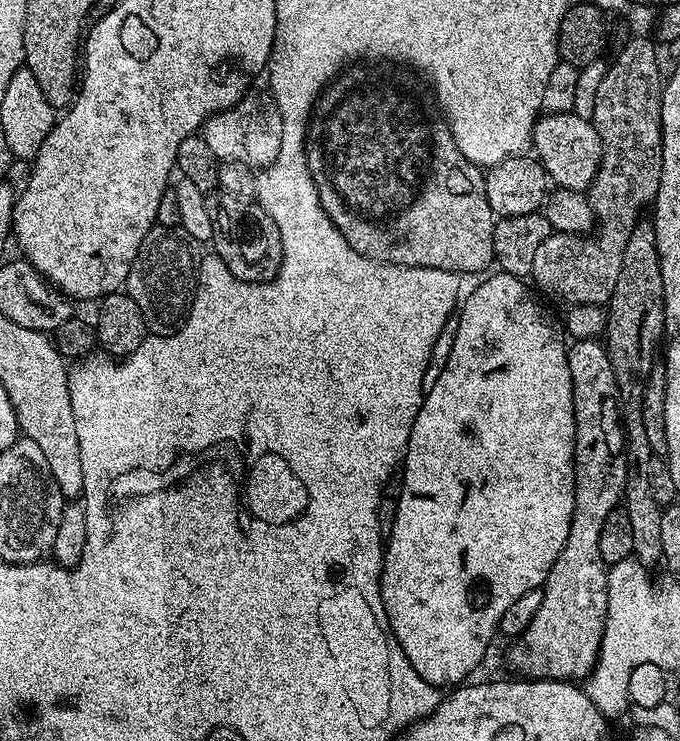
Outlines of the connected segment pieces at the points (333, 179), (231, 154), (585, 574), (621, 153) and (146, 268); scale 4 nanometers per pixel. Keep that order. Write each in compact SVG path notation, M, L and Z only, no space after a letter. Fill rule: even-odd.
M352 66L341 71L321 92L312 110L306 147L308 169L316 183L320 204L342 238L346 238L352 249L366 258L380 260L383 264L405 264L457 274L483 273L483 268L494 260L497 222L486 198L485 173L477 164L471 164L462 150L458 150L436 97L423 79L408 70L379 72L376 68L379 67ZM400 188L416 188L416 197L405 208L398 209L392 220L384 216L377 220L360 216L356 209L360 200L376 200L379 196L384 200L396 200L400 196Z
M241 95L234 106L209 116L204 122L202 135L206 146L210 146L210 150L214 150L217 161L244 163L253 170L263 170L274 162L274 158L278 158L278 146L282 146L282 118L280 111L276 109L276 105L269 102L265 97L264 101L260 96L247 95Z
M599 339L575 341L568 348L568 365L574 390L576 423L576 493L570 534L566 534L566 546L562 546L562 554L558 554L558 562L554 562L544 584L542 606L538 606L534 622L530 622L524 633L511 641L512 649L508 652L508 664L516 671L513 673L530 680L580 682L592 673L600 653L604 624L608 620L608 568L602 558L602 550L598 550L598 538L602 538L602 526L606 526L606 518L615 508L621 507L628 477L628 453L620 418L620 395L607 347Z
M633 35L626 42L621 52L611 57L606 74L598 85L598 95L594 98L594 114L592 124L600 144L604 149L600 155L600 169L592 179L592 185L586 189L588 201L596 215L594 234L573 234L557 232L546 238L542 246L534 254L534 266L531 279L536 280L535 287L541 293L553 296L556 300L565 300L565 305L578 304L607 305L614 294L614 286L618 282L618 270L622 270L622 254L626 254L626 242L630 242L630 234L634 234L634 226L645 215L644 207L655 201L662 178L662 76L660 80L660 64L656 61L656 48L644 36Z
M153 226L146 238L142 238L142 246L138 246L138 254L134 254L134 262L130 266L126 291L134 302L138 302L149 333L156 328L169 328L173 333L186 322L196 297L198 263L192 247L192 237L179 226Z

